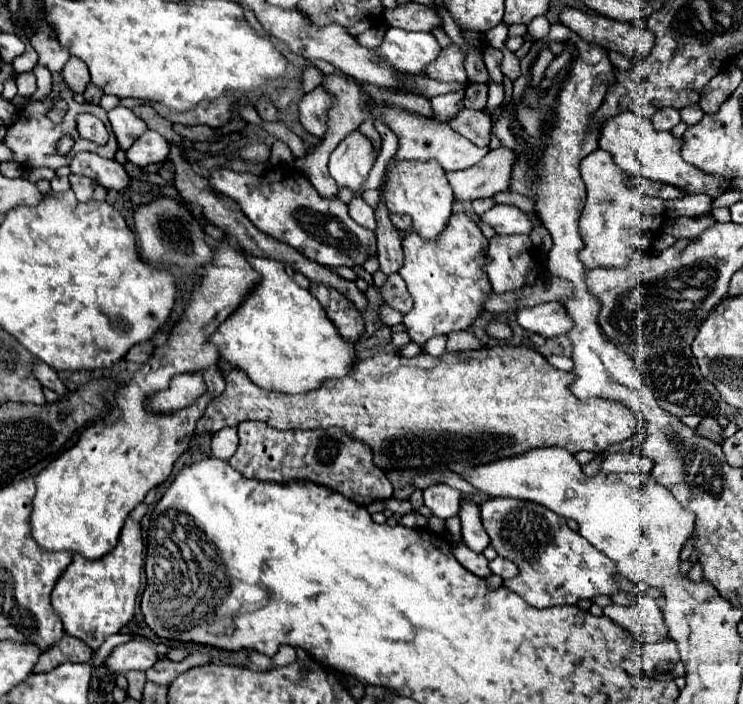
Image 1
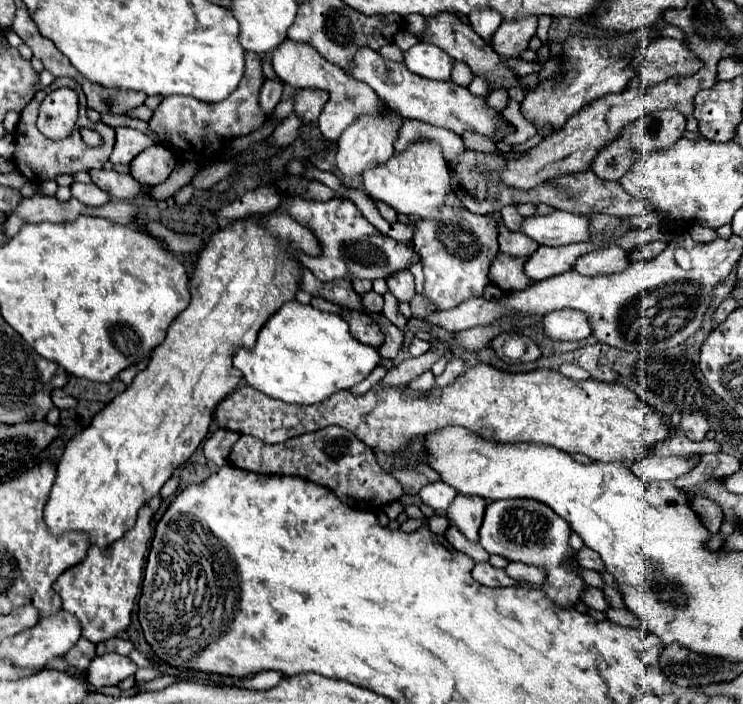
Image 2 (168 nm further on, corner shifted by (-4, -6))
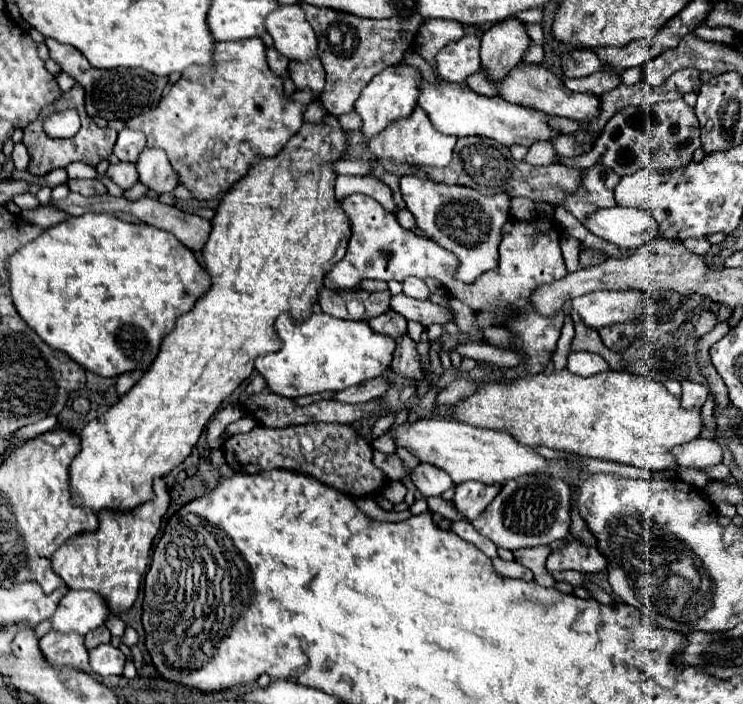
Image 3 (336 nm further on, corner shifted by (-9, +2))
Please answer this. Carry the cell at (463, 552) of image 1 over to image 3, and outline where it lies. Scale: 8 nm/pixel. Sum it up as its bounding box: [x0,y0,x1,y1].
[493,558,533,580]

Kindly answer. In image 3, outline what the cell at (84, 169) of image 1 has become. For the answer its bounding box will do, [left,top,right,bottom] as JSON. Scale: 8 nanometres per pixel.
[107,162,139,190]

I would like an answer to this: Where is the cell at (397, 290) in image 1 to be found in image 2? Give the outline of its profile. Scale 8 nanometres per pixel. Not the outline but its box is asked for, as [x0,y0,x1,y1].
[410,294,434,318]

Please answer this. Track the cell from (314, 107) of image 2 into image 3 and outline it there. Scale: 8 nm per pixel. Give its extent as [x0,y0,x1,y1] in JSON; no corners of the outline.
[289,60,325,94]

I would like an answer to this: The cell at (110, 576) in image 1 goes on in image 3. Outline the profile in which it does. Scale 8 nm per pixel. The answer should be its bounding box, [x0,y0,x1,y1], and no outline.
[53,478,169,616]

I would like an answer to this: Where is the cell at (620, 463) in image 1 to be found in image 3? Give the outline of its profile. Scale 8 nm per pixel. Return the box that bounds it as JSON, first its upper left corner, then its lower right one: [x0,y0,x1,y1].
[673,434,723,468]

